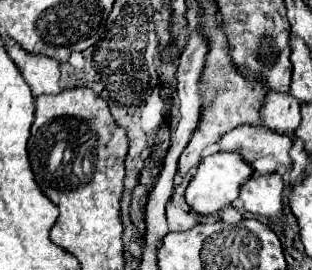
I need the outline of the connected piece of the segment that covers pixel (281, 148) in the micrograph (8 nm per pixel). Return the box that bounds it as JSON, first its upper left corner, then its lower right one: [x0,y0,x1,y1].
[221,126,293,174]

